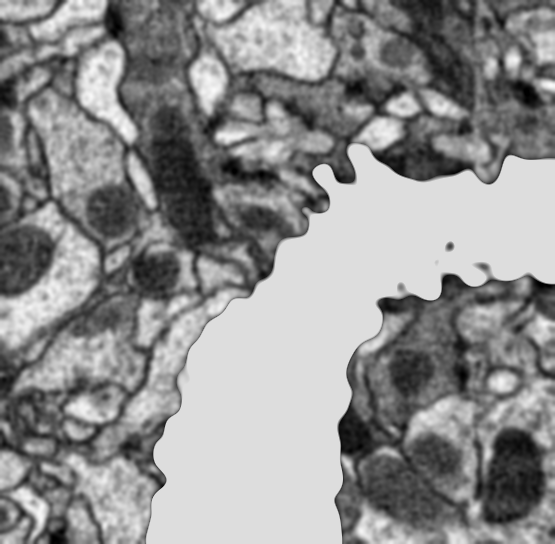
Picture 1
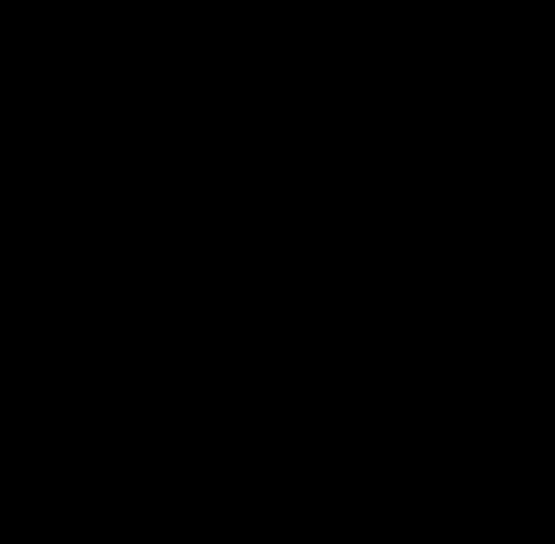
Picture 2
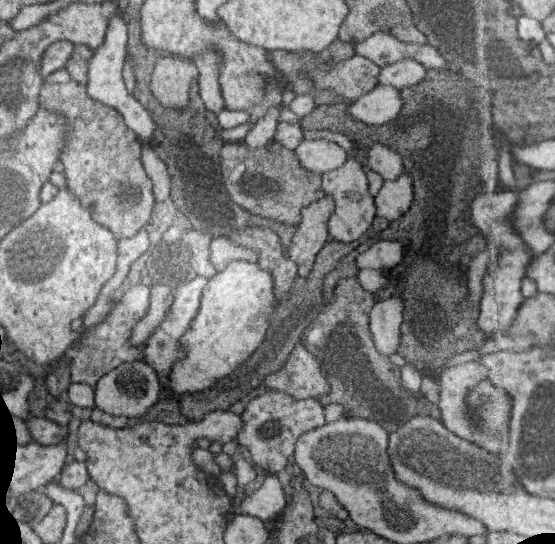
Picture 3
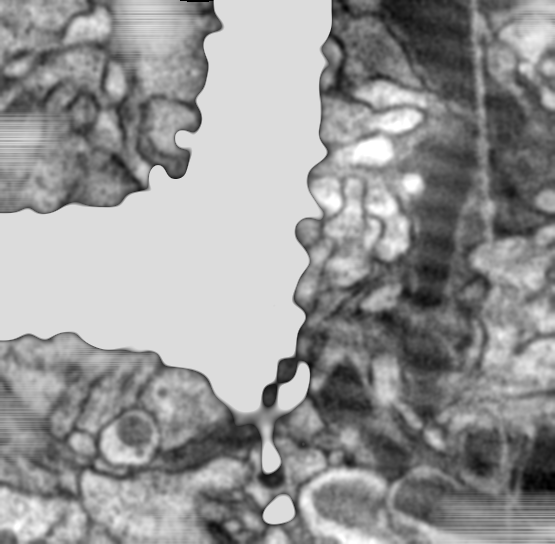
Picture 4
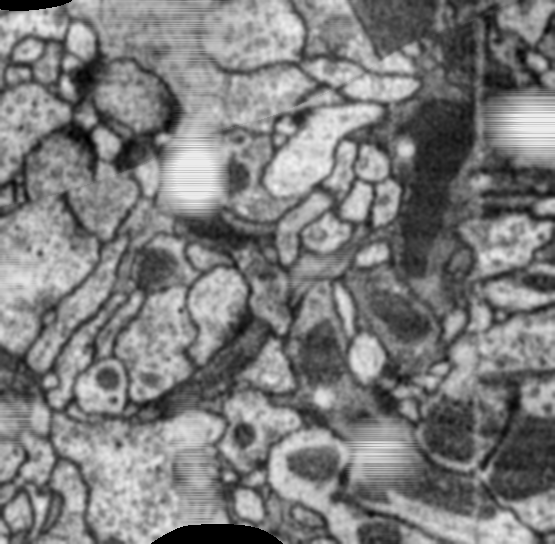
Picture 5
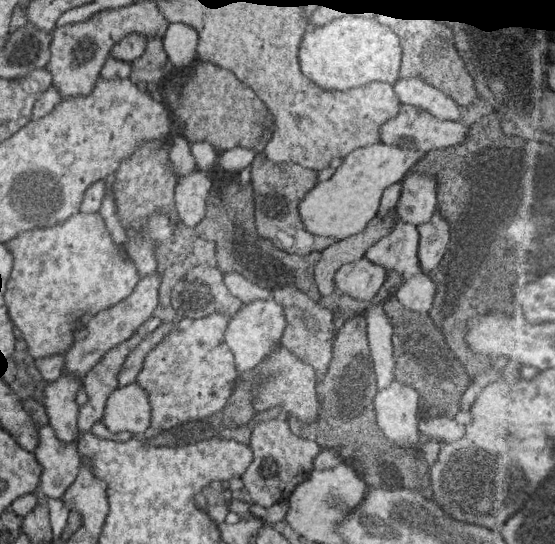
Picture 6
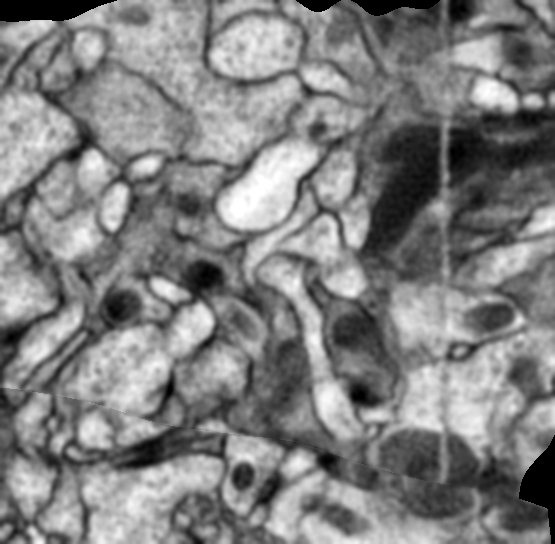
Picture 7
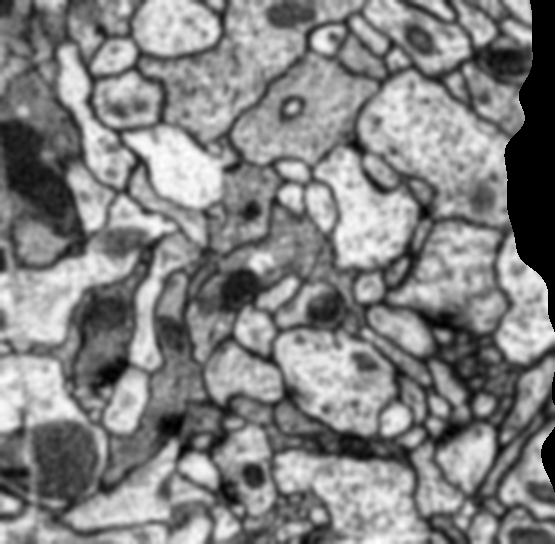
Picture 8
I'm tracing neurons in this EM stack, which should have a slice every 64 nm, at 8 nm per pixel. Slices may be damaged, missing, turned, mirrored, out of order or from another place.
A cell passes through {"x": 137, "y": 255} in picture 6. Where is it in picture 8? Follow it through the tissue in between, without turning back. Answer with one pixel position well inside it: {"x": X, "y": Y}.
{"x": 368, "y": 288}

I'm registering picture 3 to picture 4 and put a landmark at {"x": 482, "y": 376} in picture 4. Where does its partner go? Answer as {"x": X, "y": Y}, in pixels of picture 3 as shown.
{"x": 480, "y": 331}

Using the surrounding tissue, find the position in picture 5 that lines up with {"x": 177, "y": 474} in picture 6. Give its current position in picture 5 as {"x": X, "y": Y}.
{"x": 154, "y": 449}

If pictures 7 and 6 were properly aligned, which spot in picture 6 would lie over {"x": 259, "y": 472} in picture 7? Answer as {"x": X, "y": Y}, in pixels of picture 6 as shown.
{"x": 284, "y": 466}

